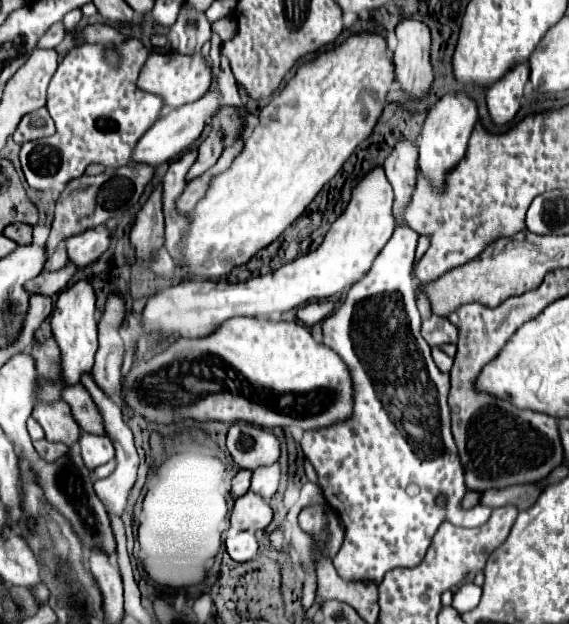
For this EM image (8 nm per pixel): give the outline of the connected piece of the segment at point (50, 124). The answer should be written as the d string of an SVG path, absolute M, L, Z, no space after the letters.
M42 107L42 109L36 109L32 111L30 115L24 115L16 133L12 135L12 139L22 145L26 141L34 141L38 137L46 137L46 135L52 135L54 133L54 121L52 117L48 115L48 111Z

